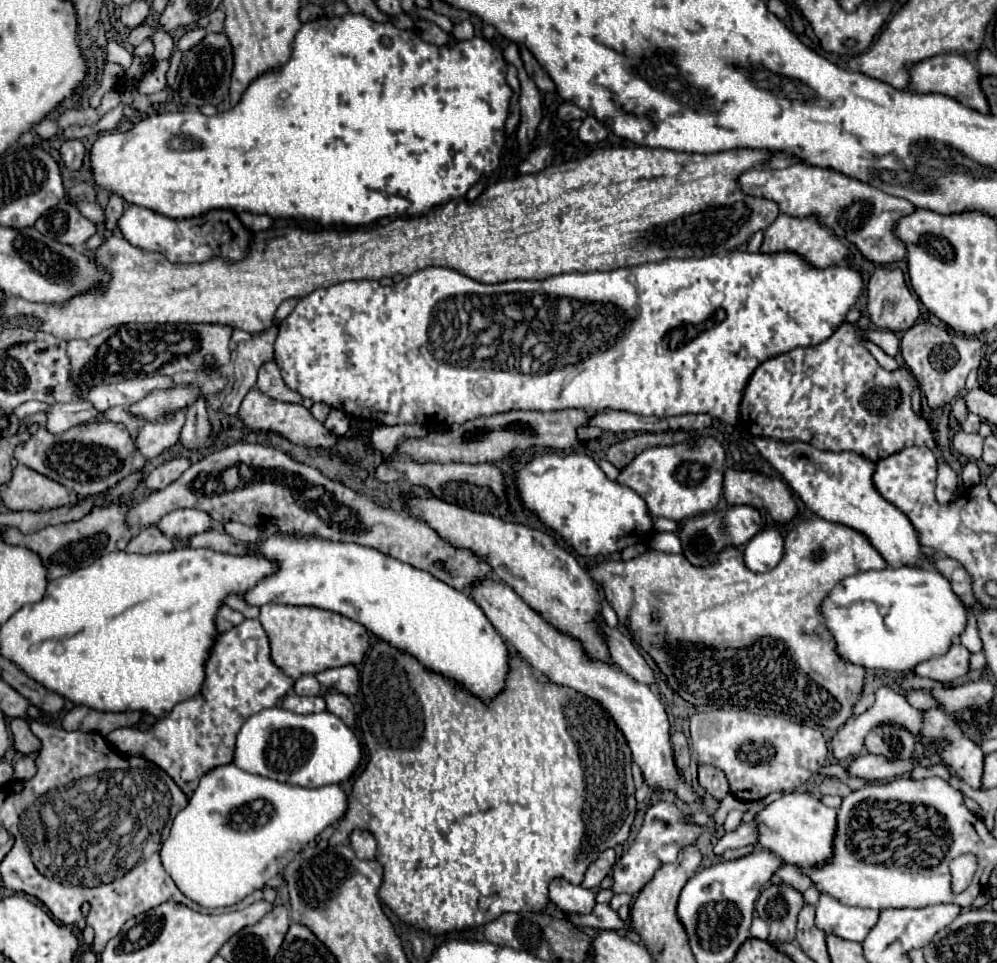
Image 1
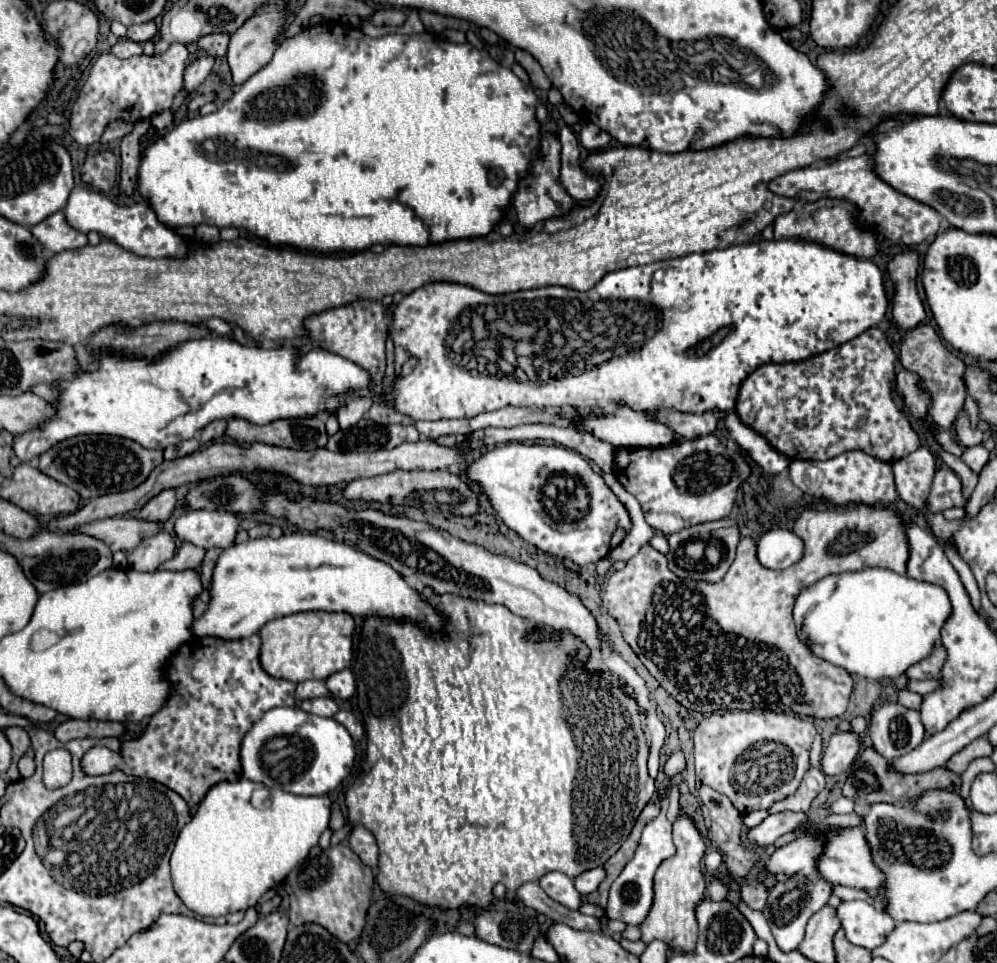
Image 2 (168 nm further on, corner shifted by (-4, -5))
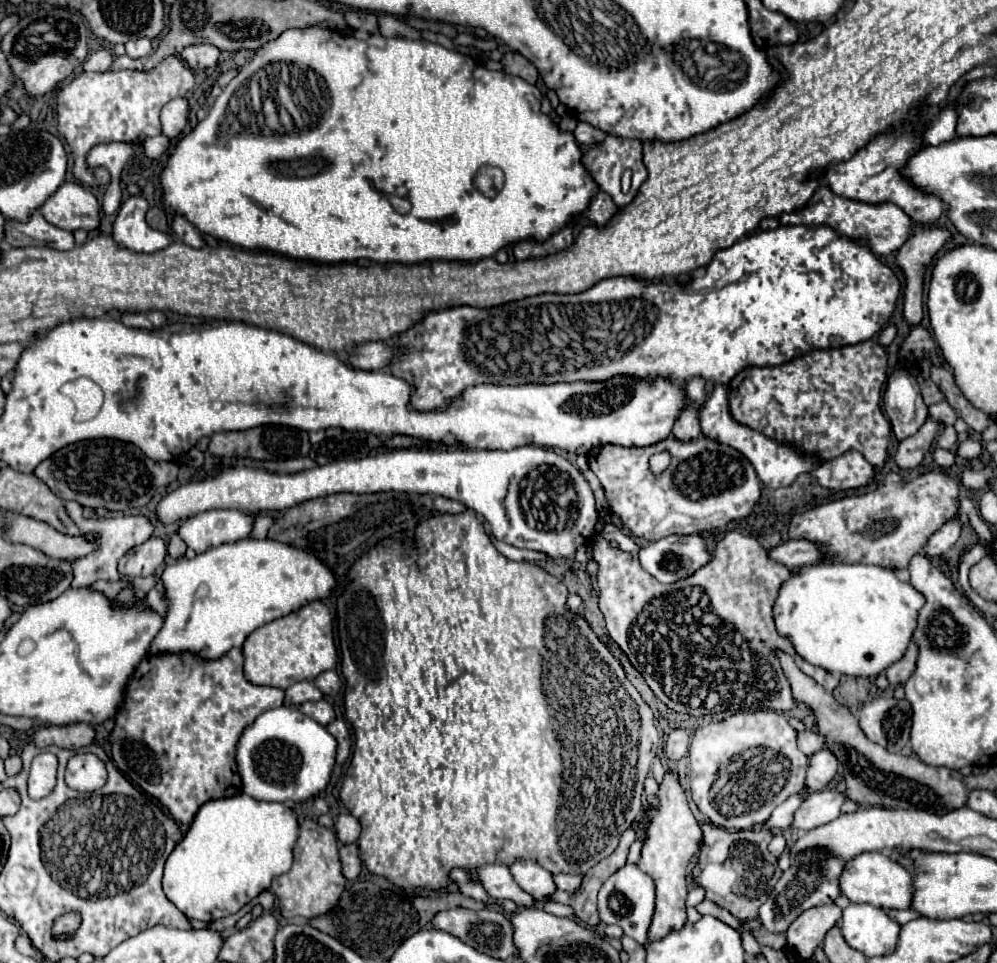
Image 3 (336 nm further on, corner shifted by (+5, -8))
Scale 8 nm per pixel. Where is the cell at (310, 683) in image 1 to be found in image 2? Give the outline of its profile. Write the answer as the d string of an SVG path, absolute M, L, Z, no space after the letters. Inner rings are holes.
M312 679L312 681L302 681L302 683L296 685L296 697L300 701L316 699L316 697L326 697L326 695L328 695L328 689L326 689L324 681Z

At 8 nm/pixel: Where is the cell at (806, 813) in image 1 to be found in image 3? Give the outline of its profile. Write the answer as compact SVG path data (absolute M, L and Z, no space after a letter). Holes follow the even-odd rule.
M865 852L849 860L841 874L841 890L853 904L871 904L883 910L911 910L915 896L911 872L881 852Z

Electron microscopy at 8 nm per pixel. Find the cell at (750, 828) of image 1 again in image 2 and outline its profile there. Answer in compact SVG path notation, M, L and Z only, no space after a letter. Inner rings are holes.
M790 811L768 815L760 825L756 825L748 831L748 839L752 843L756 843L758 847L768 847L780 835L796 829L804 819L806 819L806 813L790 813Z

